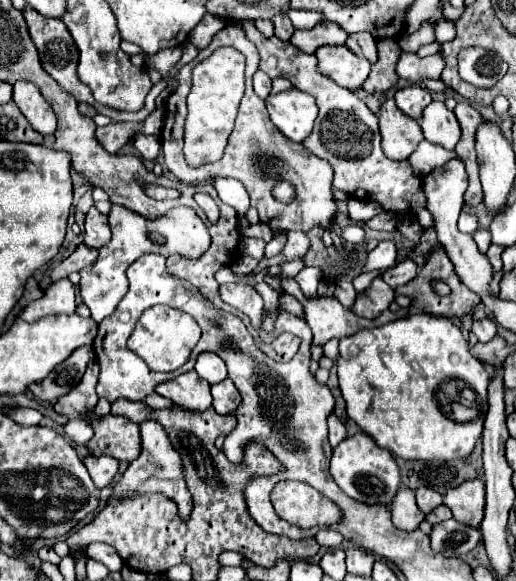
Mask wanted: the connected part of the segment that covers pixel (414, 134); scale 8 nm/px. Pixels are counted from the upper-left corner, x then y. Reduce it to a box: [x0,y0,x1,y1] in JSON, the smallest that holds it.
[379,100,423,160]

